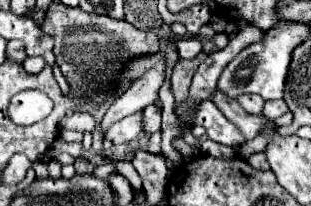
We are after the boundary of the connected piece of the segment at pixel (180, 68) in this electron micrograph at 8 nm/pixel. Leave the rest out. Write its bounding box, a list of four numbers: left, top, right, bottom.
[171,53,207,105]

